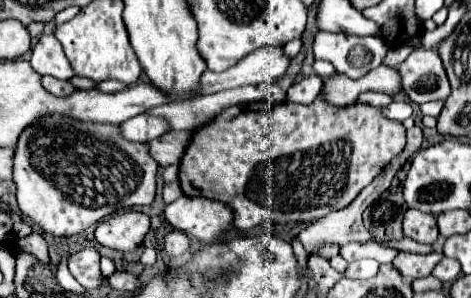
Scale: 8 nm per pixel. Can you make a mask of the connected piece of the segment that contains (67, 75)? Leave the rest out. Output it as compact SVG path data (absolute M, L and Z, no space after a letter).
M54 34L42 36L38 40L38 44L34 46L32 56L30 56L30 66L42 76L48 74L58 80L74 78L74 70L66 62L64 50L62 50L62 46L58 46L58 40L54 38Z

